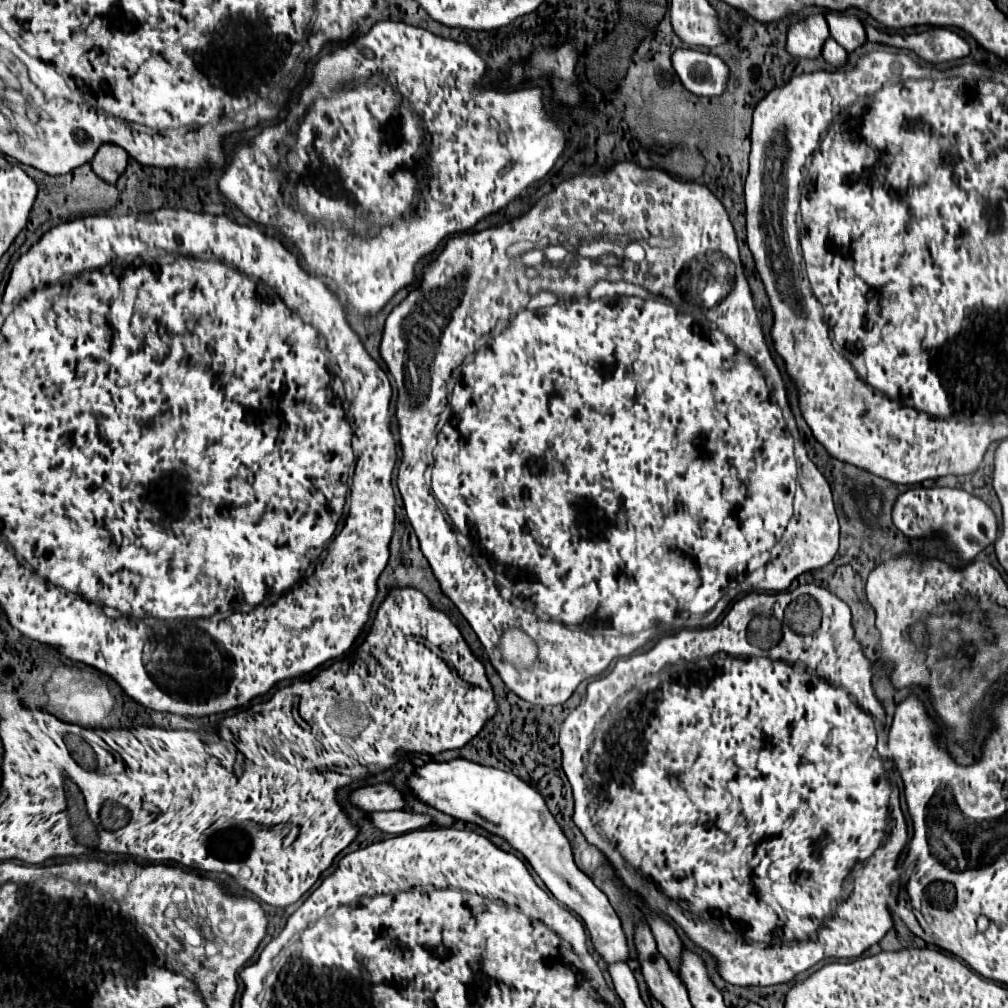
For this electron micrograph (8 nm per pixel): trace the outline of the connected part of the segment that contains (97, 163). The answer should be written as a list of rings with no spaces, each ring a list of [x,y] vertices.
[[[102,144],[90,164],[92,164],[92,170],[102,180],[114,184],[118,180],[118,176],[126,170],[128,152],[124,148],[118,148],[116,144]]]

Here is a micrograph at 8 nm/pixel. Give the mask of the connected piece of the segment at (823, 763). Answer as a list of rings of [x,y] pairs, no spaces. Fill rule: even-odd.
[[[806,584],[800,586],[792,592],[778,592],[778,594],[748,594],[742,600],[738,600],[728,614],[722,618],[720,624],[715,624],[710,628],[696,628],[696,630],[680,630],[674,636],[664,636],[652,650],[640,654],[640,656],[630,656],[622,658],[616,662],[614,670],[610,670],[606,676],[596,678],[588,684],[586,698],[578,708],[570,712],[570,716],[564,720],[560,728],[560,738],[558,744],[562,748],[562,768],[568,774],[568,780],[574,790],[574,822],[586,836],[590,844],[600,848],[606,858],[614,864],[618,872],[626,868],[626,862],[640,870],[646,878],[654,880],[662,892],[666,892],[664,904],[648,904],[652,910],[660,910],[670,914],[690,936],[690,940],[710,952],[718,960],[718,970],[720,976],[736,986],[772,986],[772,984],[782,984],[794,980],[798,974],[808,970],[810,966],[818,964],[824,958],[858,958],[862,956],[864,950],[868,950],[872,944],[880,942],[884,934],[892,928],[892,918],[888,912],[888,898],[890,898],[890,884],[898,878],[896,870],[896,860],[900,850],[904,848],[908,834],[906,834],[906,822],[900,810],[899,790],[893,786],[890,796],[890,784],[884,778],[883,762],[876,750],[877,734],[872,724],[872,716],[886,715],[885,709],[880,706],[880,702],[874,696],[872,690],[872,672],[870,672],[870,662],[862,654],[860,644],[854,640],[854,630],[850,622],[850,608],[838,600],[834,594],[826,592],[820,586]],[[806,594],[806,636],[800,636],[792,632],[792,638],[782,638],[780,644],[772,650],[758,652],[754,646],[748,644],[746,640],[746,628],[748,622],[758,616],[758,614],[768,614],[768,616],[784,616],[786,606],[796,600],[798,596]],[[622,696],[622,700],[610,710],[610,706]],[[786,724],[794,726],[790,740],[786,736]],[[590,780],[592,784],[592,794],[594,794],[594,816],[592,820],[600,826],[594,828],[594,822],[590,820]],[[870,858],[870,864],[858,872],[858,880],[852,882],[856,868],[864,866],[864,862]],[[848,894],[846,900],[838,902],[840,896]],[[838,902],[838,912],[832,910],[832,904]]]

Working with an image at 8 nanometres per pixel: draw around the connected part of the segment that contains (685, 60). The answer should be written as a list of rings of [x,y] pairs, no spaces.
[[[678,48],[672,54],[672,66],[684,88],[696,96],[718,96],[728,80],[728,66],[718,56],[700,50]]]

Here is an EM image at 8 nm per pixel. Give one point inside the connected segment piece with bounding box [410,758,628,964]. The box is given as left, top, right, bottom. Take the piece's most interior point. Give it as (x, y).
(498, 801)

